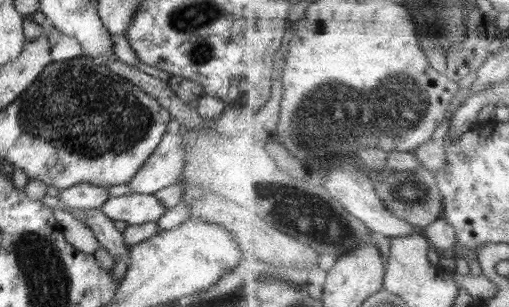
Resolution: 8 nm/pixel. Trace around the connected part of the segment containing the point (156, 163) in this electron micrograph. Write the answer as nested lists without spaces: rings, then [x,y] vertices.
[[[175,118],[168,120],[167,131],[156,150],[146,159],[130,180],[130,189],[137,194],[152,194],[178,183],[184,170],[184,133]]]

